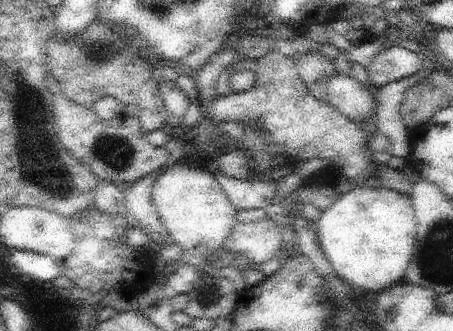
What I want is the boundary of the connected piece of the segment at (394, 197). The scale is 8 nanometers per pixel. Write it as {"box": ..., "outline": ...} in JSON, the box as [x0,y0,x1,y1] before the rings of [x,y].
{"box":[317,188,417,294],"outline":[[[351,188],[343,192],[317,222],[317,238],[335,274],[357,292],[379,294],[403,280],[417,240],[411,198],[391,188]]]}

